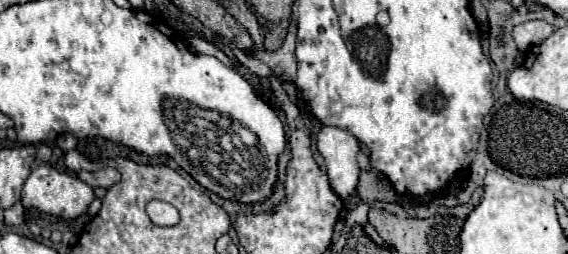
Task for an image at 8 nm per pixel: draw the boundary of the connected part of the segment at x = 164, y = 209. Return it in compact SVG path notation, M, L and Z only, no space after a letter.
M149 202L147 204L147 214L157 226L175 226L179 222L179 212L167 202L157 204L155 212L153 212L153 202Z

